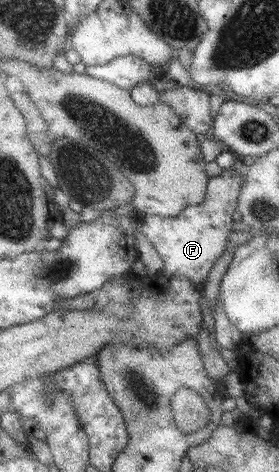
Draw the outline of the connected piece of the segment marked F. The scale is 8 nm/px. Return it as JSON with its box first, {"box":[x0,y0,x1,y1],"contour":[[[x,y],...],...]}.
{"box":[138,170,242,285],"contour":[[[236,170],[223,172],[209,178],[205,198],[198,205],[187,206],[174,218],[146,215],[138,232],[142,233],[162,259],[162,273],[176,278],[187,278],[200,285],[205,281],[212,265],[222,256],[232,233],[232,212],[237,207],[237,197],[242,187],[242,176]]]}

